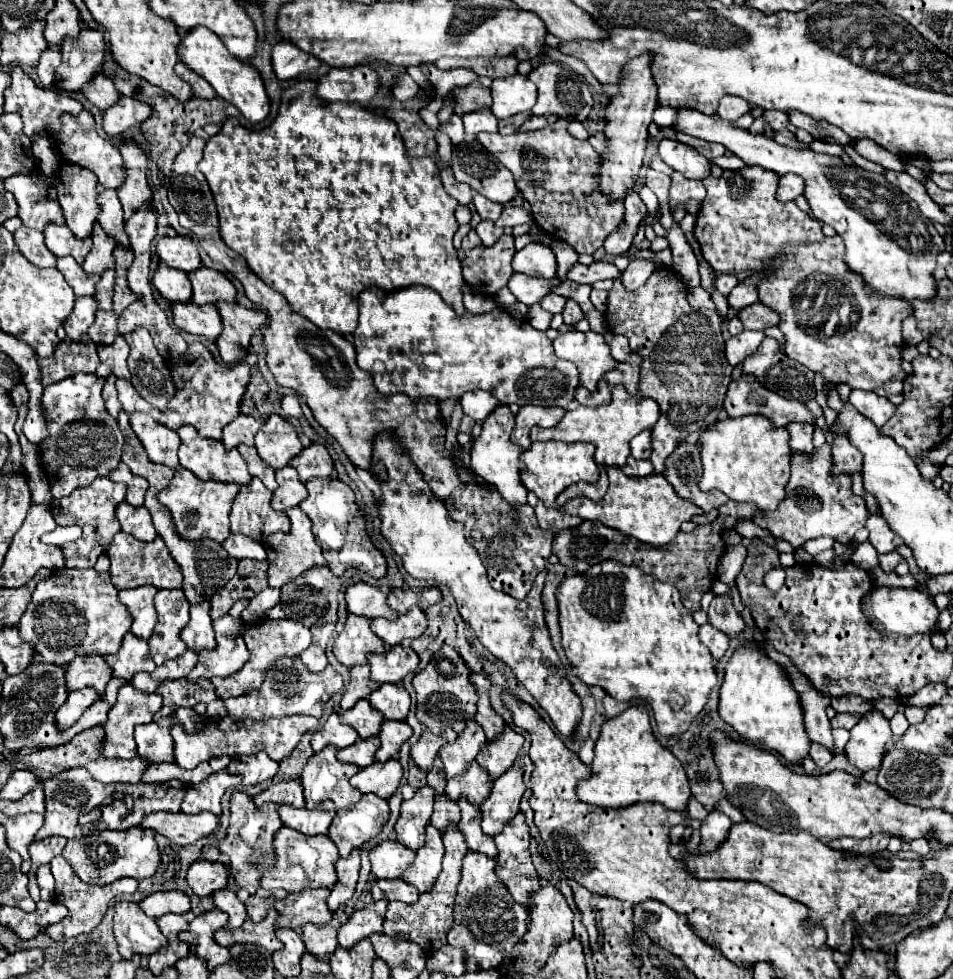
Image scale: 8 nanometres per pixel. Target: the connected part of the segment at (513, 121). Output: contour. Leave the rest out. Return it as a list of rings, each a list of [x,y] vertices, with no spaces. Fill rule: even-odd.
[[[529,111],[500,120],[500,122],[498,122],[498,130],[500,130],[500,134],[512,134],[512,132],[516,132],[516,129],[519,128],[530,116],[531,112]]]

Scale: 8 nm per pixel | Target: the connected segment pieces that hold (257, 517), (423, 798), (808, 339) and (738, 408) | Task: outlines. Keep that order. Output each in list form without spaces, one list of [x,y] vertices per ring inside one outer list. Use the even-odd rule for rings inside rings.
[[[252,478],[250,486],[240,488],[230,514],[232,534],[244,534],[260,544],[266,544],[274,532],[290,532],[290,520],[286,512],[276,512],[270,506],[272,492],[258,480]]]
[[[424,786],[420,790],[416,790],[412,800],[406,800],[402,804],[400,810],[400,818],[396,822],[396,840],[410,848],[410,850],[418,850],[418,846],[422,846],[424,840],[424,830],[426,824],[430,822],[432,816],[432,804],[434,804],[434,788]]]
[[[840,236],[824,238],[822,242],[814,242],[814,244],[788,244],[788,246],[782,250],[782,254],[778,256],[778,260],[776,260],[776,272],[774,272],[774,274],[772,274],[772,272],[766,272],[766,278],[764,278],[764,280],[760,282],[760,286],[758,286],[760,302],[766,304],[768,308],[772,308],[774,312],[778,312],[778,316],[780,316],[778,328],[782,330],[782,334],[784,334],[784,338],[786,338],[786,348],[784,348],[786,356],[790,356],[792,360],[804,364],[806,368],[810,368],[810,370],[814,370],[814,372],[820,372],[820,374],[826,378],[824,390],[828,390],[828,386],[840,384],[840,382],[848,384],[850,388],[876,390],[876,388],[880,388],[882,384],[886,384],[886,382],[890,382],[890,380],[904,380],[904,378],[908,376],[908,374],[902,370],[902,346],[904,346],[904,338],[902,338],[902,328],[900,328],[900,324],[902,324],[902,320],[904,320],[906,316],[912,314],[912,306],[910,306],[908,302],[904,302],[904,300],[888,298],[888,296],[882,296],[882,294],[874,292],[868,284],[864,284],[864,280],[862,280],[858,274],[854,274],[854,272],[850,272],[850,268],[846,268],[844,252],[846,252],[846,248],[844,248],[844,242],[842,242]]]
[[[742,374],[740,380],[734,380],[726,392],[726,400],[724,400],[724,410],[728,412],[728,416],[738,418],[738,416],[746,416],[746,414],[762,414],[766,418],[770,418],[774,422],[774,426],[786,426],[792,420],[802,420],[802,422],[814,422],[812,414],[806,410],[806,406],[798,400],[786,400],[782,396],[778,396],[776,392],[766,390],[756,376],[750,374]]]

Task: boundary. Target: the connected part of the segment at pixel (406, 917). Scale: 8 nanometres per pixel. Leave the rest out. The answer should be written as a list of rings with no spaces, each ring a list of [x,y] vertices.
[[[450,826],[444,834],[444,860],[442,860],[442,872],[438,880],[434,882],[434,888],[430,892],[420,894],[420,900],[416,904],[402,904],[402,902],[390,902],[386,910],[386,920],[384,920],[384,934],[390,938],[400,938],[400,940],[414,940],[426,954],[436,952],[442,948],[446,942],[446,932],[454,924],[452,916],[452,906],[454,906],[454,896],[456,896],[456,886],[462,876],[462,856],[466,856],[468,846],[464,842],[464,836],[456,826]]]

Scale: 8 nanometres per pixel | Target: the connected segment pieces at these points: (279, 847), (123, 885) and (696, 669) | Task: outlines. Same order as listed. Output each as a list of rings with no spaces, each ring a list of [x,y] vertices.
[[[292,828],[278,830],[274,838],[276,848],[276,864],[270,872],[260,874],[260,886],[266,890],[284,888],[286,892],[300,892],[304,888],[332,888],[336,884],[336,870],[334,864],[340,858],[338,848],[334,848],[334,842],[328,836],[306,836]]]
[[[56,856],[52,862],[52,874],[54,874],[54,880],[56,880],[56,898],[60,904],[64,904],[68,908],[68,916],[58,922],[58,924],[50,924],[44,928],[44,934],[50,936],[52,940],[56,942],[64,942],[72,936],[78,936],[78,934],[86,934],[86,932],[92,932],[98,922],[102,922],[102,916],[108,912],[108,904],[112,902],[112,898],[116,896],[122,896],[122,894],[128,894],[128,892],[136,892],[138,890],[138,880],[134,878],[122,878],[122,880],[116,880],[114,884],[108,884],[108,886],[88,886],[84,884],[72,870],[72,866],[62,858],[62,856]]]
[[[618,560],[598,562],[584,574],[568,576],[556,590],[562,648],[576,672],[588,686],[602,686],[610,696],[620,702],[642,698],[656,714],[658,732],[662,736],[680,736],[690,722],[704,708],[710,690],[716,684],[710,650],[700,642],[700,626],[694,622],[692,612],[684,608],[680,592],[672,584],[658,582],[638,566],[626,566]]]

